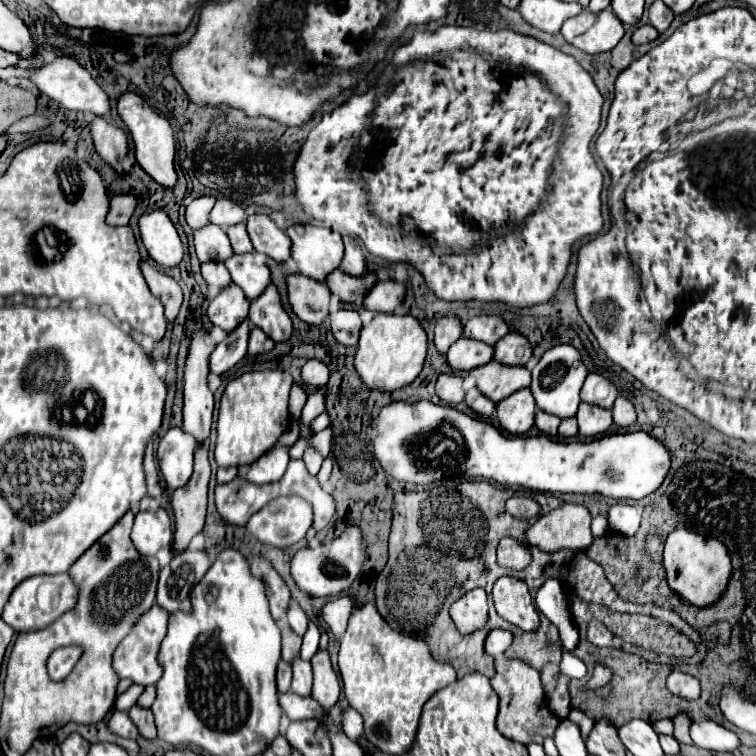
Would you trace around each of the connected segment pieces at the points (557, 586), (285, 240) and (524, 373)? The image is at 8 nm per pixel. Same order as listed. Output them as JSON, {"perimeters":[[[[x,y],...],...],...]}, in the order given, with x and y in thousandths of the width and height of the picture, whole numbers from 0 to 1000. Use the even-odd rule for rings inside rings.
{"perimeters":[[[[728,763],[712,782],[706,792],[709,803],[720,816],[725,816],[741,837],[741,848],[746,858],[757,861],[765,853],[765,832],[757,824],[757,813],[751,808],[751,790],[749,779],[741,771],[741,766]]],[[[331,284],[328,308],[341,335],[349,335],[368,348],[384,343],[384,313],[373,303],[368,303],[368,298],[354,284]]],[[[659,478],[630,485],[622,496],[630,501],[630,512],[653,533],[701,509],[701,491],[696,485],[675,485]]]]}

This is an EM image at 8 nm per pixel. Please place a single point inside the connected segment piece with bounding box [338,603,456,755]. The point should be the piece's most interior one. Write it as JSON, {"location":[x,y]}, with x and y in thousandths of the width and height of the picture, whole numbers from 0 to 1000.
{"location":[513,894]}

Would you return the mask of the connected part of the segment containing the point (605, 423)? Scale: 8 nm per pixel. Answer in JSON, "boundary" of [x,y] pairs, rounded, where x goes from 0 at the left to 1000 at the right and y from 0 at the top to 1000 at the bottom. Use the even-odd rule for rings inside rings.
{"boundary":[[[767,533],[762,554],[767,562],[767,573],[775,578],[794,575],[810,562],[810,546],[804,541],[796,541],[796,538],[780,536],[780,533]]]}

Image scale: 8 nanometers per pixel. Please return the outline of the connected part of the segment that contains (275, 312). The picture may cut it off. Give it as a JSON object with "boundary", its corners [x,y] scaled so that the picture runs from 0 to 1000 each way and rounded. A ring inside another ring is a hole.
{"boundary":[[[357,377],[344,393],[339,393],[333,398],[328,422],[333,425],[333,430],[344,433],[365,454],[378,451],[386,443],[386,425],[384,425],[381,414],[376,411],[370,388],[362,377]]]}

